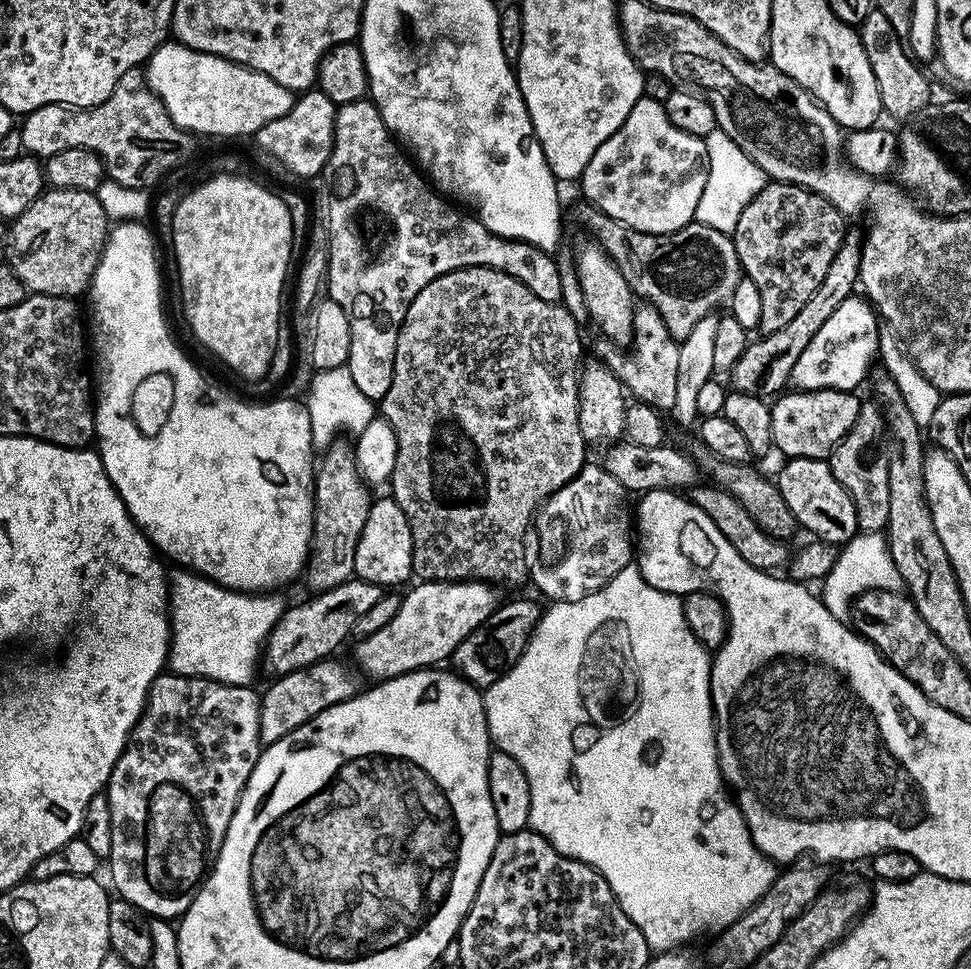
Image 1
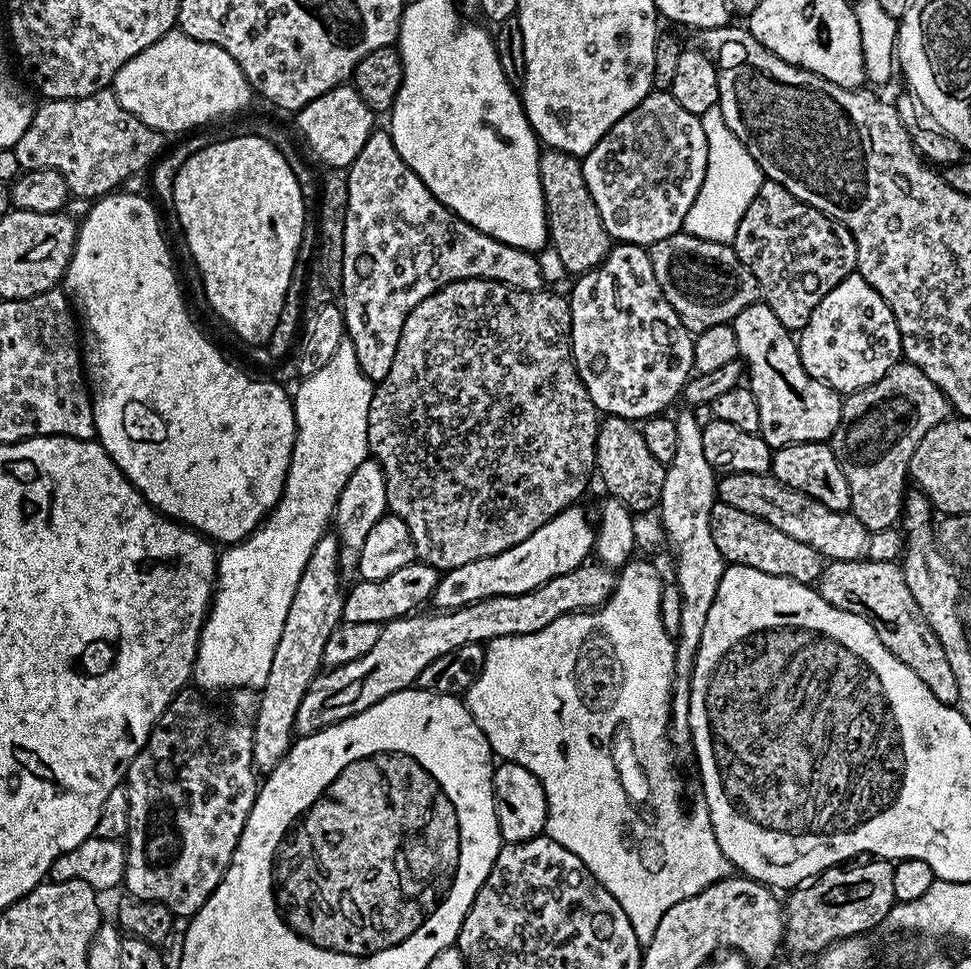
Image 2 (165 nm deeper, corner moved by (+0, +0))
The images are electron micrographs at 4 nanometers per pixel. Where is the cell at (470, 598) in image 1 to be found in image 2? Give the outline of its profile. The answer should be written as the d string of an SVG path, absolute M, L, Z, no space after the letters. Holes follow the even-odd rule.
M580 506L567 508L554 518L550 518L546 526L538 526L538 530L534 530L530 538L518 542L518 546L510 546L510 550L502 550L502 554L478 558L478 562L466 562L466 566L458 566L443 573L432 595L431 603L437 609L447 610L470 606L482 598L526 594L550 582L550 578L570 574L593 555L595 546L596 529L593 521L588 521L587 514Z

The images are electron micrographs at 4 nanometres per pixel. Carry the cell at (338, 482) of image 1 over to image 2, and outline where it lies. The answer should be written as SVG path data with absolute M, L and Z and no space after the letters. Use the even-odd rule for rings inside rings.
M325 534L314 546L302 578L298 578L298 590L290 601L290 610L278 637L278 647L274 649L274 659L270 662L270 675L266 686L258 690L256 720L252 724L254 734L254 762L261 773L271 772L274 766L288 753L294 743L294 718L298 705L312 685L312 680L324 664L324 650L330 634L344 619L345 589L340 588L342 573L342 549L335 535Z

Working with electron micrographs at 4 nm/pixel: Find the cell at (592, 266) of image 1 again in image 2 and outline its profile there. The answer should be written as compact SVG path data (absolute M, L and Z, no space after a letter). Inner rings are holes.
M548 148L540 153L538 174L542 182L550 248L556 251L561 266L573 274L599 267L610 249L610 237L606 226L602 226L602 214L598 214L598 206L594 206L594 198L590 198L583 163L562 150Z

